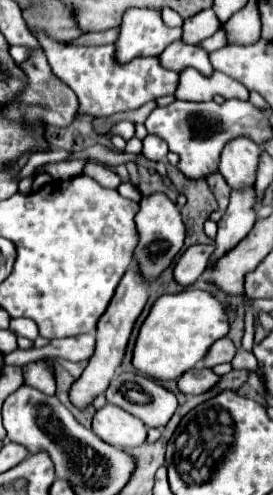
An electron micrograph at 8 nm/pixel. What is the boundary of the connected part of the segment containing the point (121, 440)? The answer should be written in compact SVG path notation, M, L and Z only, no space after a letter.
M106 404L94 414L92 430L100 440L116 448L136 448L146 442L148 432L140 418L112 404Z

